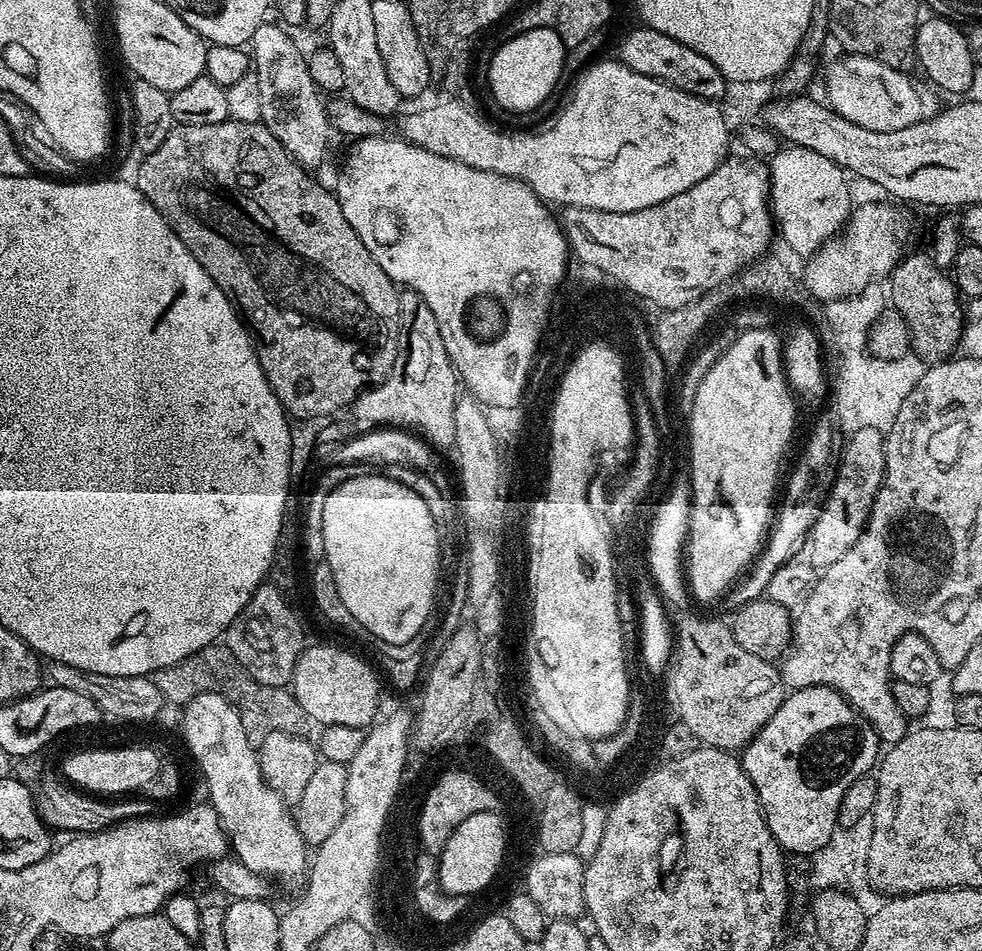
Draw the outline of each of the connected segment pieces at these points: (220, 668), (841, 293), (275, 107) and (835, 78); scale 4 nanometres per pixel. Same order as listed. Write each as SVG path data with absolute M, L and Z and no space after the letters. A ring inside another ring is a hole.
M224 642L211 644L190 654L190 658L155 673L154 679L158 690L165 698L172 696L191 698L202 690L222 694L238 710L242 726L252 738L263 738L275 732L304 736L307 728L310 728L308 716L302 710L302 706L298 706L291 691L287 687L275 688L259 684L240 665L238 658L234 658L234 654Z
M887 203L864 204L861 208L859 205L848 217L844 227L825 241L812 256L807 257L805 264L808 265L802 271L802 283L813 301L847 301L850 296L866 291L875 280L883 276L884 279L891 277L892 271L902 259L900 244L907 242L912 224L903 212L903 207Z
M260 24L250 41L250 64L258 78L258 91L262 97L260 118L270 134L282 142L302 167L316 170L328 152L330 121L326 100L314 86L314 78L310 78L307 55L303 51L300 53L299 46L288 37L289 29L276 24Z
M844 54L841 57L829 66L824 76L824 92L828 95L828 107L842 114L842 118L850 118L850 122L866 126L866 130L889 132L914 126L941 111L942 104L936 101L937 93L911 80L907 71L891 68L869 56Z

